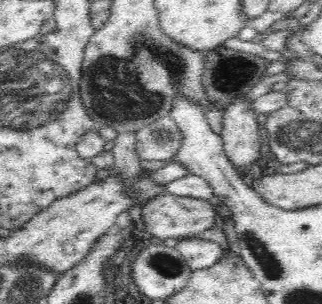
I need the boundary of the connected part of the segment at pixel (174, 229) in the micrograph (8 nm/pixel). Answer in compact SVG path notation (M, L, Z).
M159 193L150 198L142 207L141 224L144 224L145 233L147 233L145 236L157 237L162 240L169 239L169 237L193 238L215 225L217 209L218 207L209 203L207 199Z

